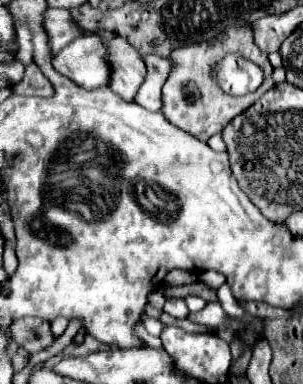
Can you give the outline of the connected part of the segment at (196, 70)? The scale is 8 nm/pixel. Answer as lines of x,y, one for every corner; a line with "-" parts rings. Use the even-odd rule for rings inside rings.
243,26
243,28
227,28
227,32
215,36
213,40
209,42
203,42
203,44
189,44
189,46
181,46
177,50
173,50
171,54
173,62
175,62
175,68
169,76
169,80
165,82
163,86
163,96
161,96
161,102
163,102
163,116
177,128
181,128
183,132
189,132
191,136
207,142
213,134
221,132
229,120
233,120
239,112
245,112
251,102
255,102
263,92
267,92
271,86
273,86
273,80
271,80
271,64
267,60
267,54
265,52
259,52
259,48
255,46
255,42
251,40
251,28
249,26
-
225,54
241,54
243,58
255,62
257,66
263,68
263,84
251,92
251,94
245,94
245,96
229,96
227,92
223,92
217,82
213,80
213,66
225,56

